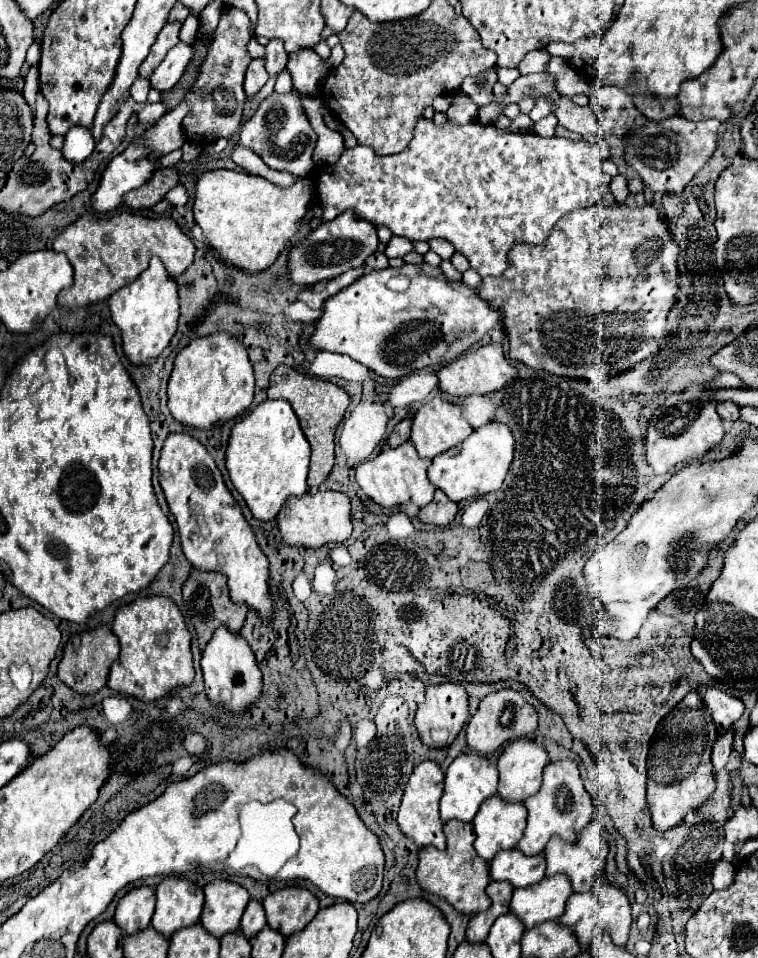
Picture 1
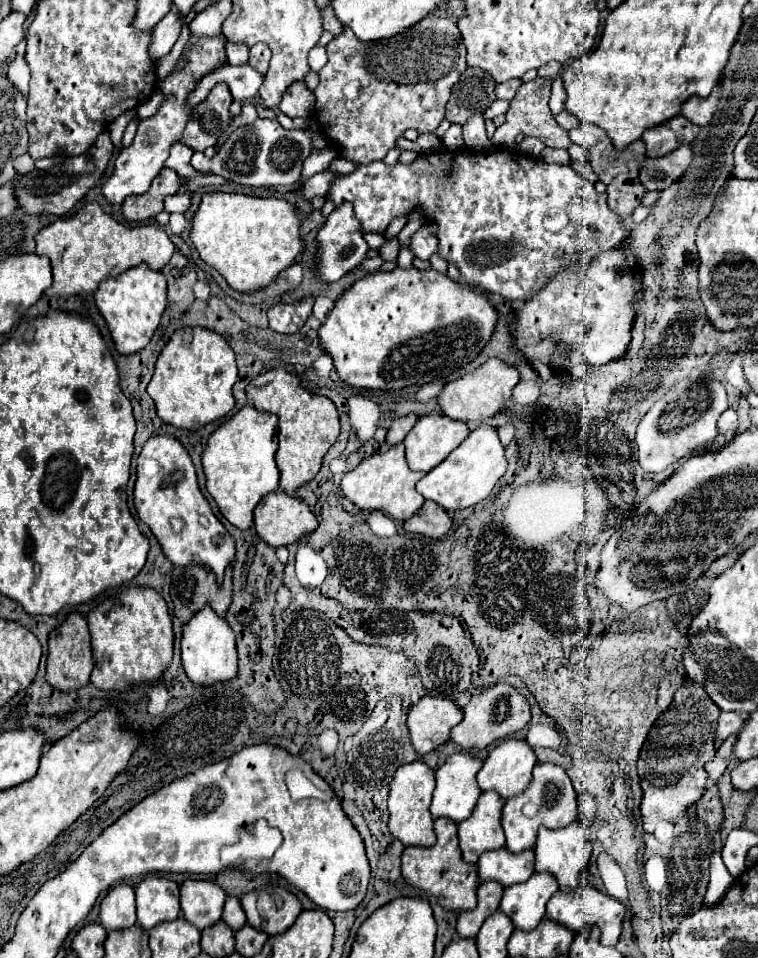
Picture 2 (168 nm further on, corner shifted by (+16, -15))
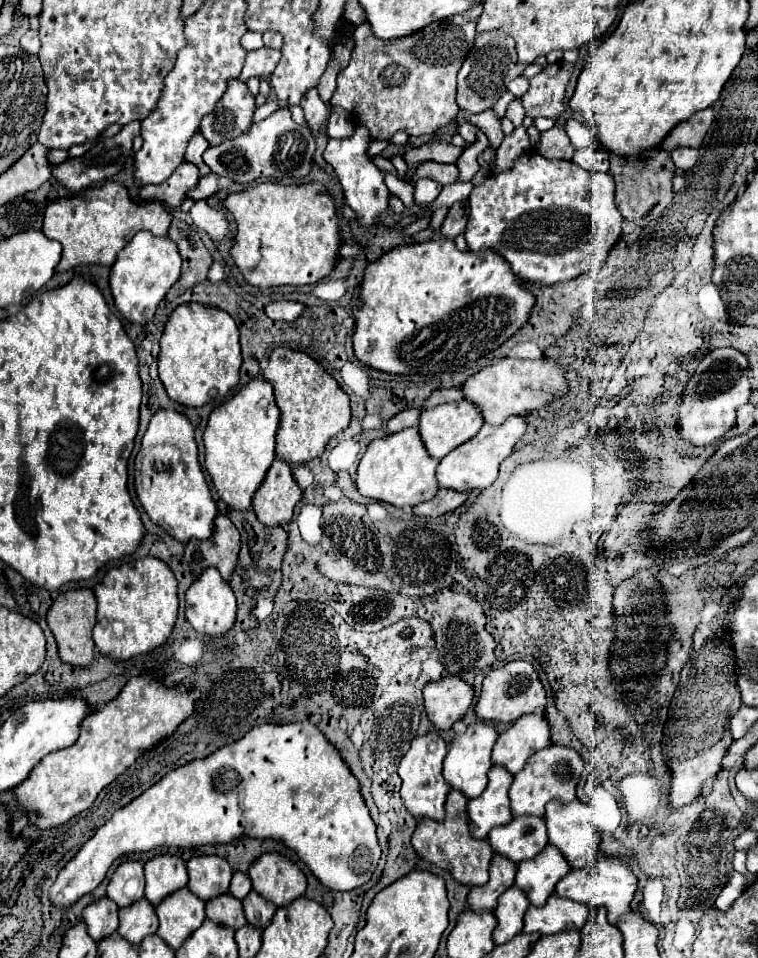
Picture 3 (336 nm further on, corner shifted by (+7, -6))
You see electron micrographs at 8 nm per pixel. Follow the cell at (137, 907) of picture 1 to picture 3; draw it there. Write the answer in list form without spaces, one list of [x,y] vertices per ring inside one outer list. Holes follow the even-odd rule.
[[[127,860],[111,876],[107,886],[107,896],[119,908],[125,908],[143,898],[143,888],[145,888],[143,864],[137,860]]]

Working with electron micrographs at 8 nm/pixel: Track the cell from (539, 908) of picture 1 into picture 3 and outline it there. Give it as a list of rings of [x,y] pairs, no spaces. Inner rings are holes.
[[[549,844],[537,858],[529,858],[517,864],[515,886],[519,886],[533,906],[543,906],[545,900],[555,892],[555,884],[569,872],[565,856],[557,846]]]

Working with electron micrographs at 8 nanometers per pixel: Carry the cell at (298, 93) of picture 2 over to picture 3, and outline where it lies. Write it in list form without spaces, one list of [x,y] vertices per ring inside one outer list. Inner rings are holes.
[[[311,88],[305,98],[301,100],[301,108],[305,110],[305,122],[311,128],[313,134],[319,134],[323,128],[327,128],[329,120],[329,108],[321,102],[315,88]]]

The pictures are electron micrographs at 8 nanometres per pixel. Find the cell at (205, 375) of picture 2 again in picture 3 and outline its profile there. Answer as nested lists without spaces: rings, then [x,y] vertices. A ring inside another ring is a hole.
[[[199,302],[177,306],[165,324],[159,344],[159,378],[171,400],[187,406],[203,406],[211,400],[211,388],[215,388],[219,396],[225,396],[233,386],[237,386],[241,368],[239,330],[225,310],[201,306]]]

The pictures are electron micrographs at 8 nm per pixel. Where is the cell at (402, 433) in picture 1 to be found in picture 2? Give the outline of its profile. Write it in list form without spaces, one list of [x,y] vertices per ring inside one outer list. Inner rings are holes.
[[[406,415],[406,417],[400,417],[396,419],[390,429],[388,429],[388,435],[386,435],[386,445],[392,447],[392,445],[398,445],[404,441],[404,437],[408,435],[408,431],[414,427],[414,423],[418,421],[416,415]]]

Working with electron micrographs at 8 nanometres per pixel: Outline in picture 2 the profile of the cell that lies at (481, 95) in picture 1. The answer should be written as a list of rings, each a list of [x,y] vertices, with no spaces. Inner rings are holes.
[[[468,67],[452,87],[446,119],[450,123],[466,123],[472,115],[484,113],[496,101],[494,87],[496,81],[488,73]]]

